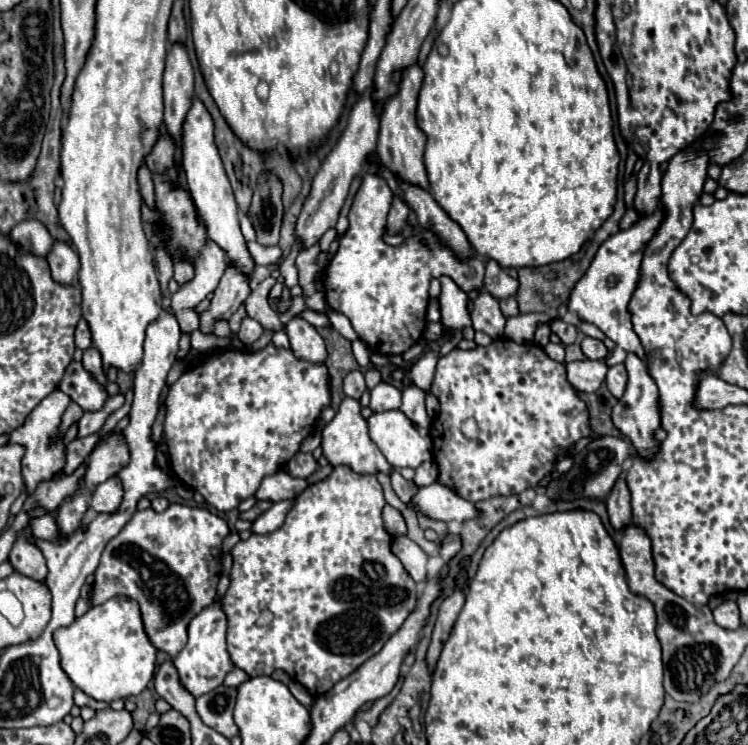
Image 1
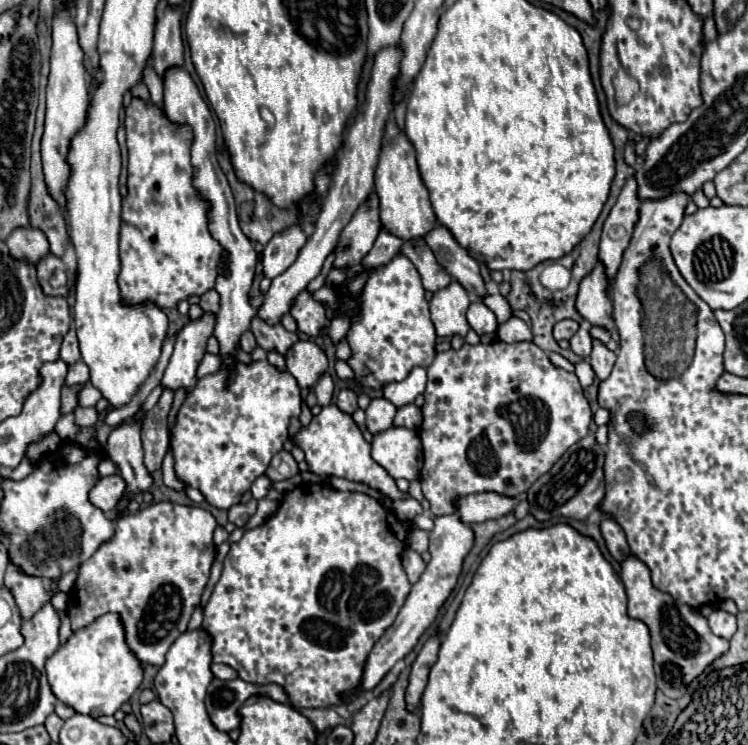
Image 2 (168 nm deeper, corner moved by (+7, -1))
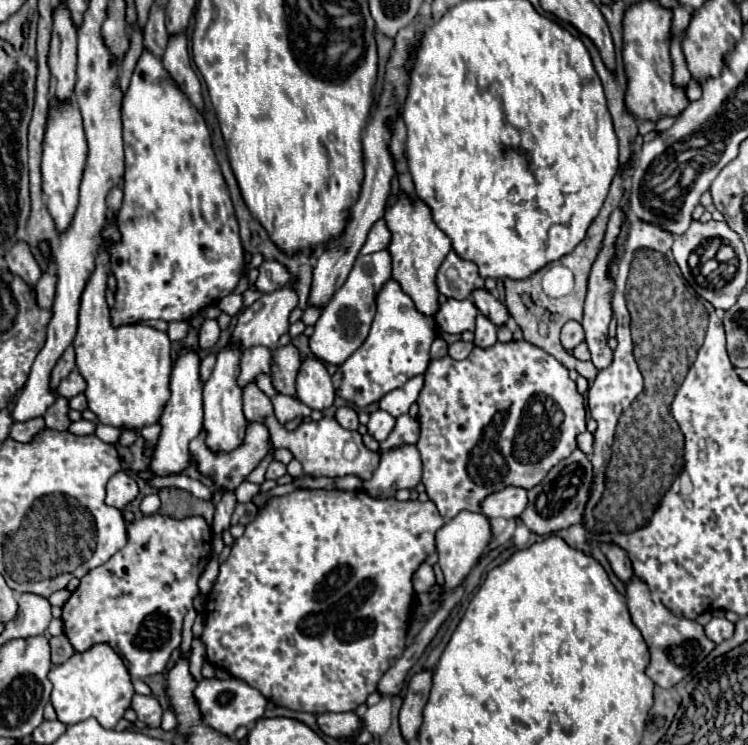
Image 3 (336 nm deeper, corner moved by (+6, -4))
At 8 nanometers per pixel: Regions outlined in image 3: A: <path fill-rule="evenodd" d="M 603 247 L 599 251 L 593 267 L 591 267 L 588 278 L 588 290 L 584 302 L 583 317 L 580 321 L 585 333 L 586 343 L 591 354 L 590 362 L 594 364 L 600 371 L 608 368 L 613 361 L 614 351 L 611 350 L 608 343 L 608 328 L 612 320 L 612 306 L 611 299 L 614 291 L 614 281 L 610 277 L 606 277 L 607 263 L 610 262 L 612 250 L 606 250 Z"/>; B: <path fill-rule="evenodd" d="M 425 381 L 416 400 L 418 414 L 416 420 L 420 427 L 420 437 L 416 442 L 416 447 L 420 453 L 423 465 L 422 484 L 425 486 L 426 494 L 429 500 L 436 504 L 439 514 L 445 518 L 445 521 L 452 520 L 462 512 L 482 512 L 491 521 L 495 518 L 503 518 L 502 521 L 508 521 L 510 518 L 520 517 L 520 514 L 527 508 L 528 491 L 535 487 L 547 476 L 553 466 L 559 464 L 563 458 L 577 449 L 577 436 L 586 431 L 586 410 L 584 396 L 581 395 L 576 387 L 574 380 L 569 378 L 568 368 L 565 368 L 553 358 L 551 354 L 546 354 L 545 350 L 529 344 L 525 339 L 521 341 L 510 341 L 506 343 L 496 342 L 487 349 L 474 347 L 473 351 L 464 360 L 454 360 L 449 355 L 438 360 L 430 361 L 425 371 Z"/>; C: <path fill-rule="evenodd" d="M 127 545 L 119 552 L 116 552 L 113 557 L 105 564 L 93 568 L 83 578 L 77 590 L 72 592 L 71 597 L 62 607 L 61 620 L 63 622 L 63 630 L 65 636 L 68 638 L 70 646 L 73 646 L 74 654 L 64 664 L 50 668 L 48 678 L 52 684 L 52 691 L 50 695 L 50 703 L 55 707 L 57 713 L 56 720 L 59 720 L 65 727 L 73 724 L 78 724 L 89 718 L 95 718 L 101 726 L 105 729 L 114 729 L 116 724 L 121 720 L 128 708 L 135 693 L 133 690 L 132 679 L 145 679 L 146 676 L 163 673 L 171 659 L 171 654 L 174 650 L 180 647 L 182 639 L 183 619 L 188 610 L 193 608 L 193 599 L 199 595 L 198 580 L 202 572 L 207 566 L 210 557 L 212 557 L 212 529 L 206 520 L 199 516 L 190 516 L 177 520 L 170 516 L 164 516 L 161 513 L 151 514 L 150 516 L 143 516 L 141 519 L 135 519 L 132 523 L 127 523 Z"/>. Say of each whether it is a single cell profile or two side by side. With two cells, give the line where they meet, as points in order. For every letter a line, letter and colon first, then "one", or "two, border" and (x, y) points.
A: one
B: two, border (528, 490), (517, 485), (509, 485), (499, 491), (495, 491), (480, 504), (480, 511)
C: two, border (74, 653), (84, 652), (95, 644), (108, 644), (121, 658), (125, 669), (132, 678)

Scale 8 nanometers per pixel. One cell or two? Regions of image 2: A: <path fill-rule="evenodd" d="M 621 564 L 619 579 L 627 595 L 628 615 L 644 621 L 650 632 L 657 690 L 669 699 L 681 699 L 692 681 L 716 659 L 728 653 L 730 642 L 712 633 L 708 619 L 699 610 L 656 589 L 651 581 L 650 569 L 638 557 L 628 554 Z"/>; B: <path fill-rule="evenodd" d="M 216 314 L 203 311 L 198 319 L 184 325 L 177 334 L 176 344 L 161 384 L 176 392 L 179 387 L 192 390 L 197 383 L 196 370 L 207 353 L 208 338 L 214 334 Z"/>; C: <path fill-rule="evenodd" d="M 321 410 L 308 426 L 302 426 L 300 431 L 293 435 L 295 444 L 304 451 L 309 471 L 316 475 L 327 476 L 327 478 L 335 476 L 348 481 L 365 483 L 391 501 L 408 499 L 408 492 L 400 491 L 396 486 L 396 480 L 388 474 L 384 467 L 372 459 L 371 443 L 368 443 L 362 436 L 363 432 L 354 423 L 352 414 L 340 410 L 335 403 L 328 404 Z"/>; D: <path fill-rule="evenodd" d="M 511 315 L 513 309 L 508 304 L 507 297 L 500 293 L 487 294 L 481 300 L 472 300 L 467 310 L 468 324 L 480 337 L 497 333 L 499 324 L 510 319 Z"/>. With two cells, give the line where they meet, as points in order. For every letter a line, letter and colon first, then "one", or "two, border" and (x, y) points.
A: one
B: one
C: one
D: two, border (480, 300), (493, 312), (499, 323)

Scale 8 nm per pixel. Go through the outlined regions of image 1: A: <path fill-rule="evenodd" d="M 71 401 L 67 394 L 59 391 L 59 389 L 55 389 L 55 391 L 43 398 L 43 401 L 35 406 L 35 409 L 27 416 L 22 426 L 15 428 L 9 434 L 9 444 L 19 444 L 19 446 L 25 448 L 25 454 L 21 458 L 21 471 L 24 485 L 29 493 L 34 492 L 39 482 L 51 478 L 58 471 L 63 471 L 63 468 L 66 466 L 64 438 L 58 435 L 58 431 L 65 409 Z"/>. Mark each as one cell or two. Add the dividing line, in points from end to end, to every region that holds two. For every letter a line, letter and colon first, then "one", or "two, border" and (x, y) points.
A: one

